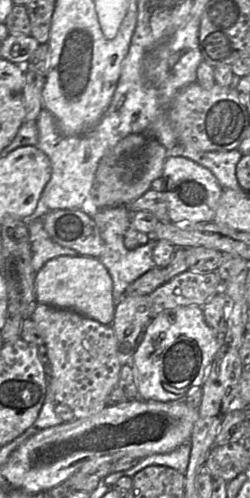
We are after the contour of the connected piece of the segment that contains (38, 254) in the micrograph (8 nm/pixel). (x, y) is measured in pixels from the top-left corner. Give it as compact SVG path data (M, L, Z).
M29 219L27 227L31 241L32 266L36 273L53 258L79 255L75 250L55 243L44 229L41 219Z

